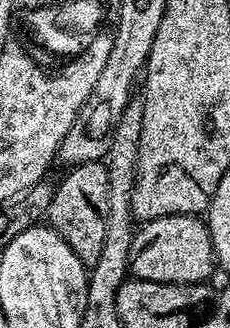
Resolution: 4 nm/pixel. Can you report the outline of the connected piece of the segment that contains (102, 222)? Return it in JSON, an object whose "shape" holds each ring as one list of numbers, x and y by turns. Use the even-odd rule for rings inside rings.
{"shape":[[103,162,79,163,67,172,68,176,51,192,46,210,46,223,60,235,85,265,91,269,102,255,106,241,108,213,108,168]]}

